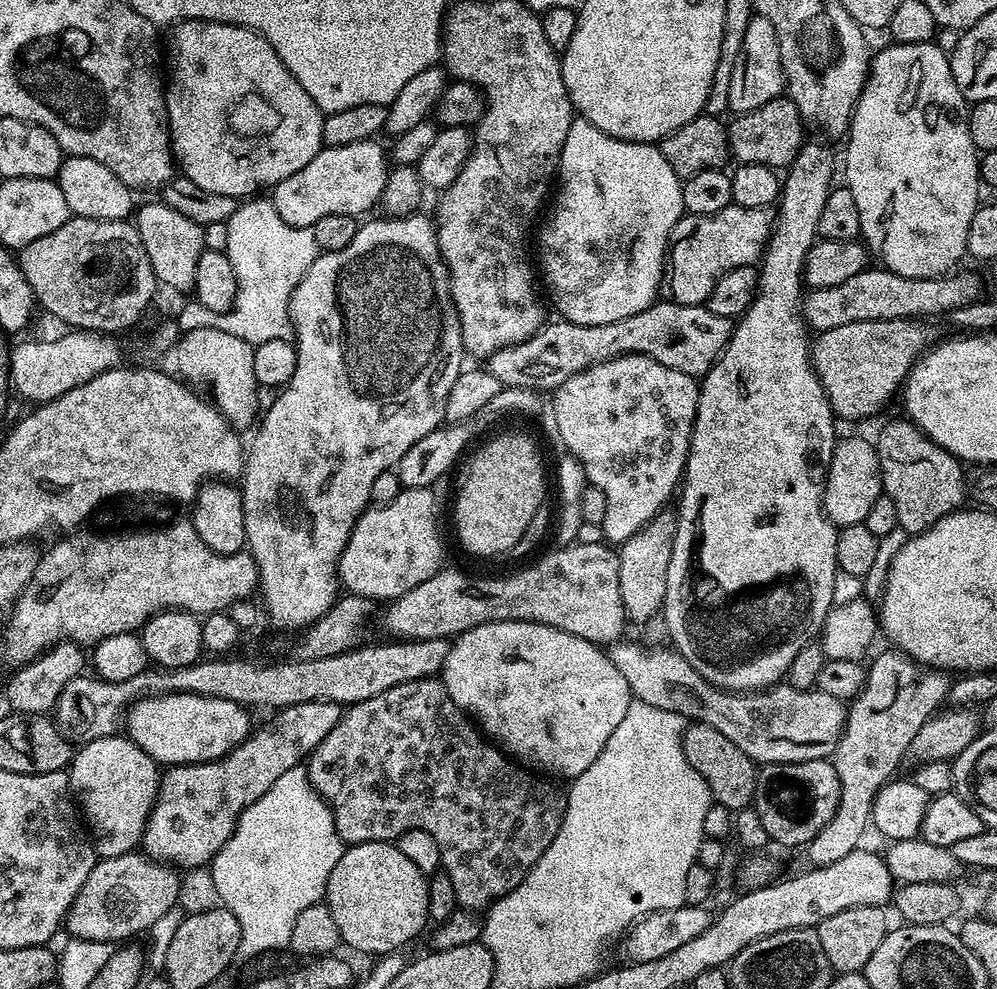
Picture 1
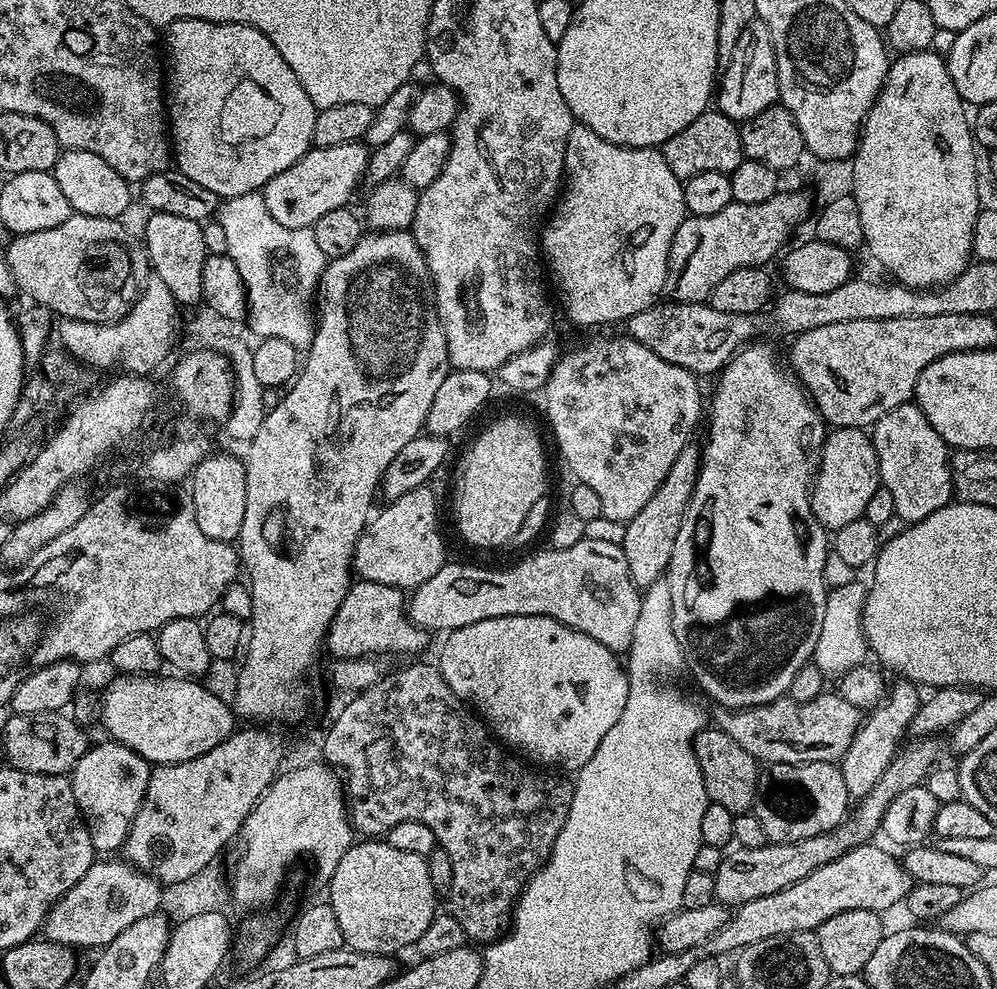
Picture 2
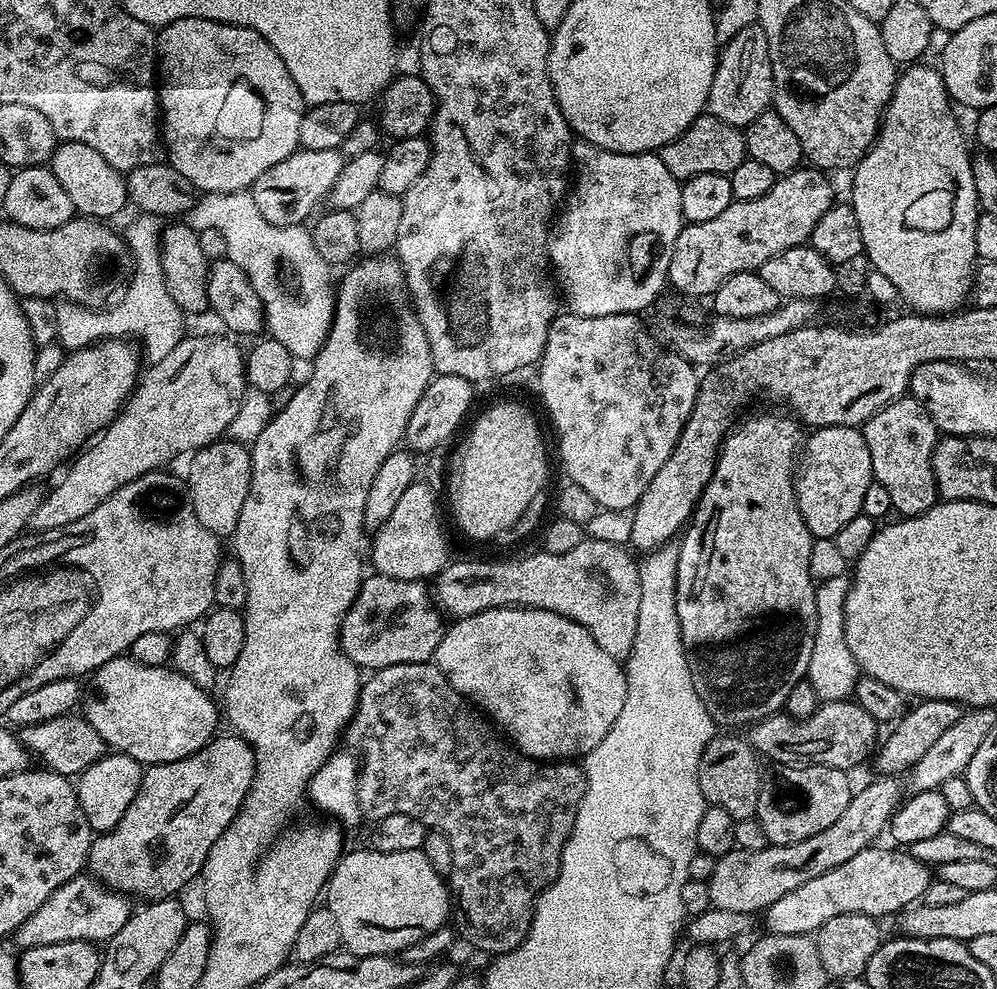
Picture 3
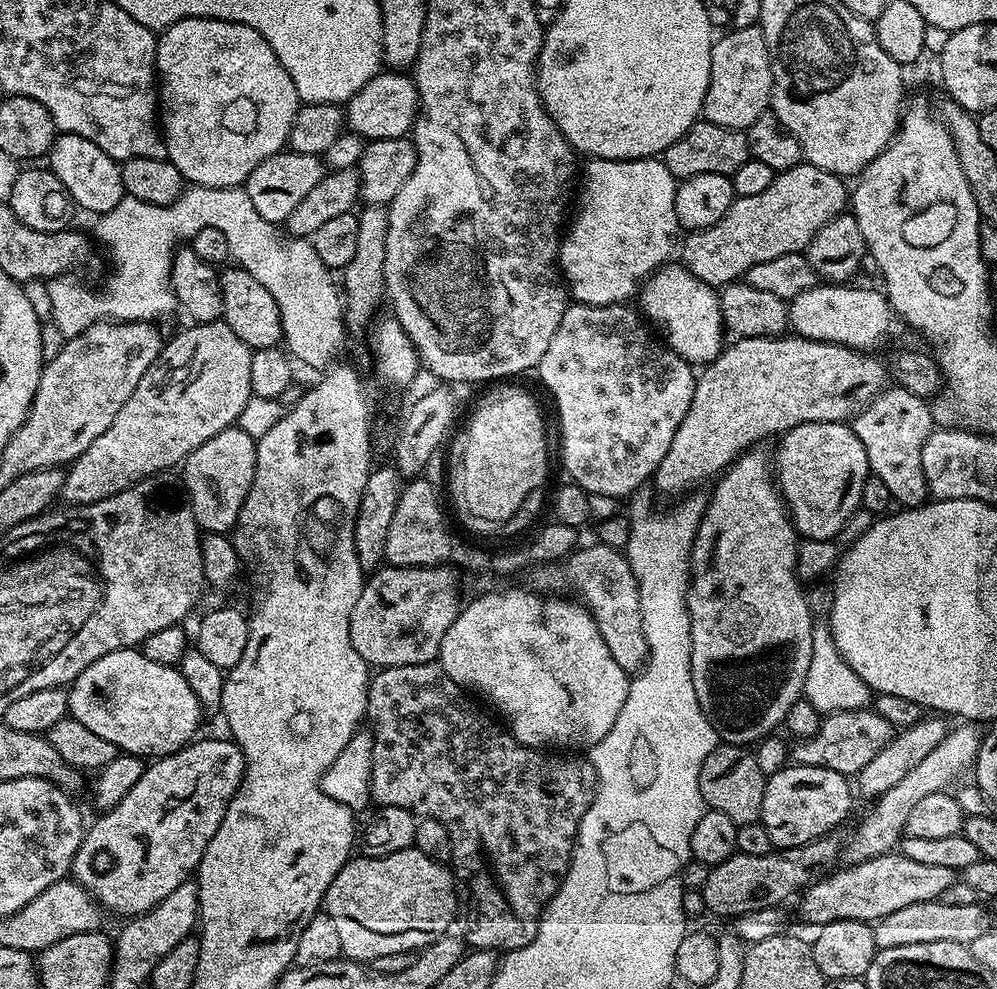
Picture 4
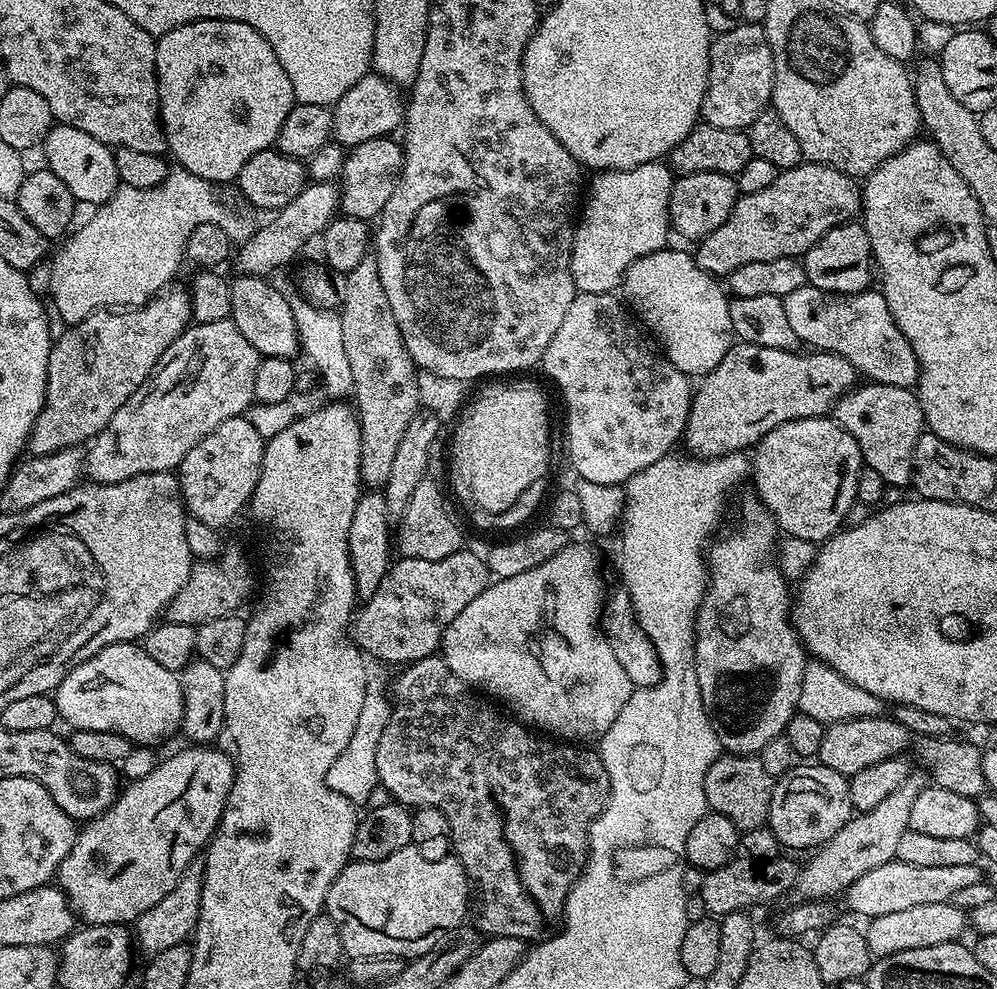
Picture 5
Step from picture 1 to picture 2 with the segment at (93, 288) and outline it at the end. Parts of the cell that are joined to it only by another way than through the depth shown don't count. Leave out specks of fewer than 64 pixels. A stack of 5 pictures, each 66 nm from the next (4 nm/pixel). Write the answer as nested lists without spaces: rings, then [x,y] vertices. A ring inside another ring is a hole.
[[[73,214],[70,218],[66,218],[66,222],[62,222],[58,226],[54,226],[50,230],[38,230],[37,232],[22,232],[11,237],[12,241],[6,245],[8,261],[10,262],[10,274],[14,274],[14,282],[16,283],[19,295],[22,297],[29,296],[33,305],[46,307],[57,317],[66,320],[81,320],[82,322],[94,322],[95,324],[112,324],[115,320],[121,320],[124,315],[130,311],[136,304],[136,299],[142,294],[142,290],[148,285],[150,279],[150,265],[148,262],[148,253],[144,251],[144,245],[139,239],[136,240],[120,225],[119,219],[111,220],[110,218],[94,218],[93,216],[77,216]]]

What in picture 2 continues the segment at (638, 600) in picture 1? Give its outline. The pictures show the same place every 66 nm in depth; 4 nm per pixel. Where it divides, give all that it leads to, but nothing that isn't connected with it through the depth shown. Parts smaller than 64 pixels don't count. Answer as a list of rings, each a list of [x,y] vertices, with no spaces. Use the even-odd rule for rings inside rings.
[[[688,443],[674,458],[674,466],[670,466],[670,474],[662,478],[658,490],[654,490],[654,498],[646,502],[632,520],[625,523],[625,538],[622,543],[626,566],[630,566],[630,578],[636,587],[645,590],[655,581],[661,579],[668,571],[670,558],[676,555],[674,542],[678,539],[678,530],[682,530],[682,522],[686,510],[692,501],[696,479],[700,473],[702,452],[695,443]]]

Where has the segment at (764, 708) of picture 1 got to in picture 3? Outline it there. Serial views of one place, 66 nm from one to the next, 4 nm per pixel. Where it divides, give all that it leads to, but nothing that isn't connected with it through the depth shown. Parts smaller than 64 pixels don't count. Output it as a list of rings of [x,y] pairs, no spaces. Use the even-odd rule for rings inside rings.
[[[855,699],[826,700],[814,710],[814,714],[810,714],[810,718],[805,720],[795,720],[793,716],[787,714],[767,716],[764,720],[759,720],[756,724],[751,725],[750,743],[761,757],[769,756],[770,759],[776,760],[772,762],[780,766],[817,764],[818,766],[853,770],[852,768],[858,767],[867,756],[869,759],[873,755],[878,744],[876,731],[878,731],[876,720],[870,718],[870,714],[866,714],[866,710],[862,710],[862,706],[858,706]]]

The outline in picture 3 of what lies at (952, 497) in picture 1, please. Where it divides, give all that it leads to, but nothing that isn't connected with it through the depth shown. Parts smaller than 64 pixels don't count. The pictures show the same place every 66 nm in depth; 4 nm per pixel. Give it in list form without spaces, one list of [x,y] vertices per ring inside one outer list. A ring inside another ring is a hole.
[[[911,394],[900,396],[882,410],[878,410],[878,414],[870,417],[862,426],[862,431],[866,438],[866,450],[870,450],[873,481],[881,484],[890,493],[892,508],[898,510],[901,517],[907,518],[922,514],[934,507],[938,502],[938,493],[932,469],[932,455],[936,449],[938,429],[931,414],[924,409],[923,404]]]

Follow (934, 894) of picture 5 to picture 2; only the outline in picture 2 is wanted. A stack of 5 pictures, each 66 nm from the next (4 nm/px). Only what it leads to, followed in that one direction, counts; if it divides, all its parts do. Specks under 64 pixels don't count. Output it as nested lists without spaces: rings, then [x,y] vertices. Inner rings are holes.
[[[869,842],[858,846],[854,850],[850,850],[846,854],[842,854],[842,858],[838,858],[834,862],[826,862],[826,866],[818,866],[818,870],[814,870],[806,878],[802,878],[802,882],[794,882],[794,886],[786,886],[786,890],[778,890],[778,894],[766,894],[766,898],[754,898],[754,902],[746,902],[741,904],[729,915],[726,926],[722,926],[722,930],[718,930],[718,934],[714,934],[714,938],[710,938],[706,948],[709,953],[720,954],[716,952],[732,952],[739,953],[741,948],[750,946],[754,942],[766,942],[766,938],[778,938],[778,934],[794,934],[795,932],[811,932],[818,926],[822,926],[822,922],[826,922],[826,918],[834,918],[834,914],[842,914],[842,910],[870,910],[871,912],[887,913],[887,908],[892,908],[896,903],[903,901],[908,895],[908,891],[912,889],[914,881],[904,868],[903,863],[899,859],[896,860],[884,848],[879,848],[876,842]]]

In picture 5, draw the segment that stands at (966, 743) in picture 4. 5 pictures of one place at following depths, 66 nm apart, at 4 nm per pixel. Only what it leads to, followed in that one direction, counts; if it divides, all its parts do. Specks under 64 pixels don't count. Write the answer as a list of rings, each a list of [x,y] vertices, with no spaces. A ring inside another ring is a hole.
[[[909,774],[894,794],[890,794],[874,810],[853,815],[851,820],[834,834],[834,838],[821,844],[811,853],[808,865],[799,869],[795,895],[804,900],[823,900],[832,898],[832,895],[843,893],[854,883],[866,870],[874,870],[874,866],[882,866],[886,862],[896,859],[898,854],[898,841],[902,834],[909,832],[910,806],[914,806],[914,798],[926,787],[923,775]]]

